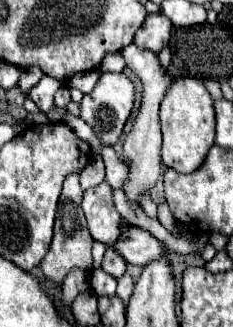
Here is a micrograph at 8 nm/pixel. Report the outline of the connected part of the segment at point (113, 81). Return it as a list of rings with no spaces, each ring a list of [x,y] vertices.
[[[104,72],[100,76],[98,84],[94,86],[94,90],[82,98],[80,118],[96,132],[96,136],[100,138],[100,142],[104,146],[112,146],[112,144],[116,144],[116,140],[124,128],[124,122],[130,116],[132,98],[134,98],[134,88],[132,88],[132,82],[124,74]]]

